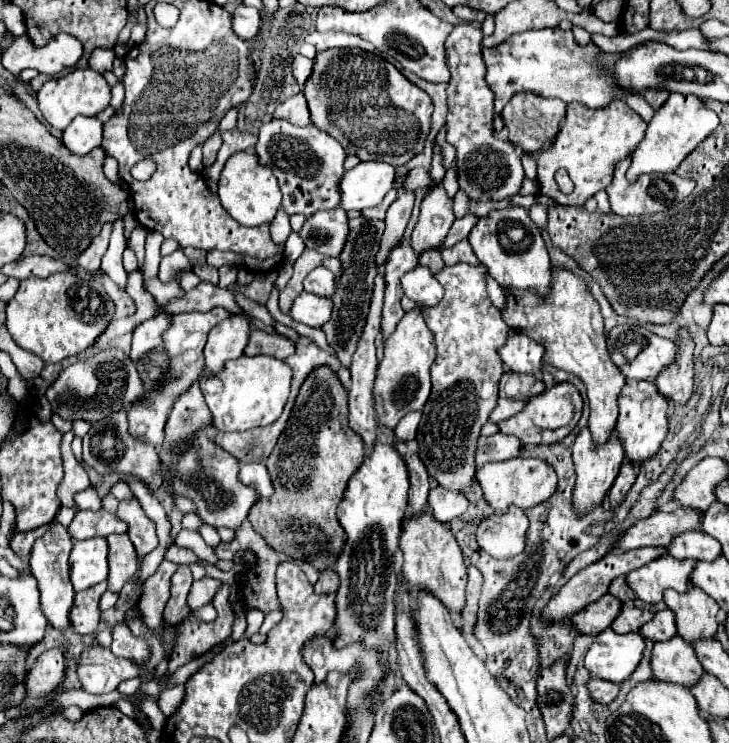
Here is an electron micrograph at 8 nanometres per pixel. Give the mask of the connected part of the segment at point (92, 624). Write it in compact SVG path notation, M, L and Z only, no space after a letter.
M101 582L89 590L81 590L75 594L75 602L71 608L71 626L79 634L91 634L97 630L101 620L99 598L107 590L107 582Z

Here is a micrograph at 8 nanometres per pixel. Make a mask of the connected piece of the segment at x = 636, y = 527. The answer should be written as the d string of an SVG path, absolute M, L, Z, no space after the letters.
M677 508L669 514L655 512L649 518L633 524L623 534L617 548L631 550L641 546L669 546L675 536L689 530L703 530L701 512L693 512L693 508Z

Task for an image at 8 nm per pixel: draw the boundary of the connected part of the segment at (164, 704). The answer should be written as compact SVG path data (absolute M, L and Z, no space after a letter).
M175 686L175 688L167 688L159 694L159 708L161 712L169 718L171 712L177 710L177 706L181 704L181 700L185 698L185 688L183 686Z

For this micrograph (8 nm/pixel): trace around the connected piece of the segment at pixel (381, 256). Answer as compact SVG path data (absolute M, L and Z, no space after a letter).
M399 178L395 182L395 188L399 190L399 198L387 210L387 218L385 218L387 226L385 226L383 238L381 238L381 252L377 252L379 268L381 268L381 264L385 264L385 256L389 254L389 248L393 248L393 244L403 238L403 230L405 230L405 226L409 222L409 216L411 216L415 194L413 192L403 192L399 188L401 182L403 182L403 178Z

